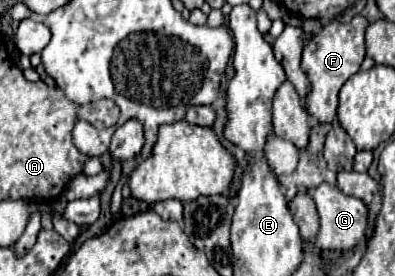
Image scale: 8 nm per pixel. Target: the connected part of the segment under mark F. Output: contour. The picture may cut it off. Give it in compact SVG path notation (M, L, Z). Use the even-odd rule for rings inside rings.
M354 16L352 22L342 24L338 20L332 20L326 24L318 34L314 34L302 52L302 70L310 82L310 92L306 96L306 110L312 118L318 122L332 122L338 108L338 92L342 84L358 72L362 60L364 60L364 30L368 26L368 20L364 16Z

